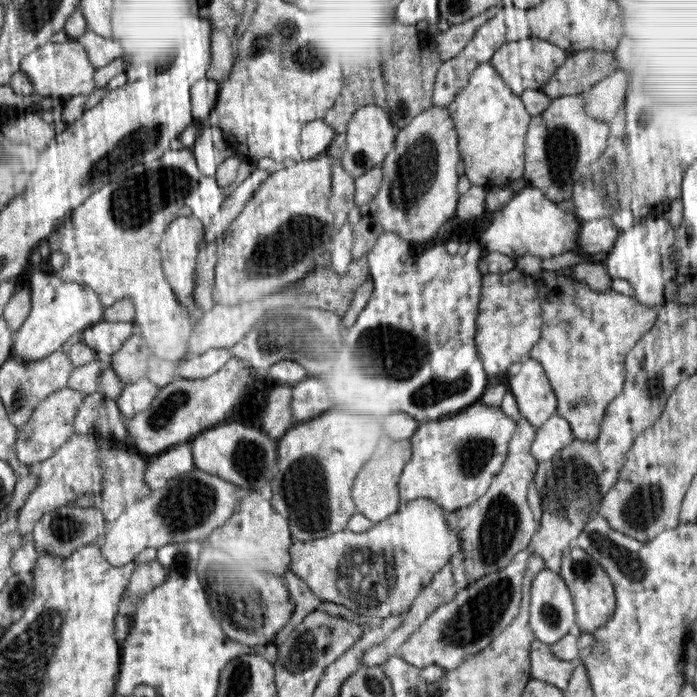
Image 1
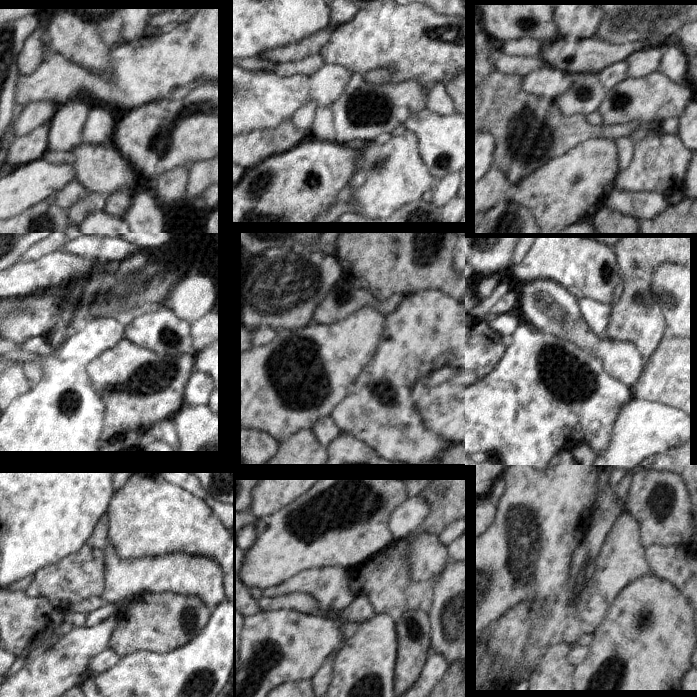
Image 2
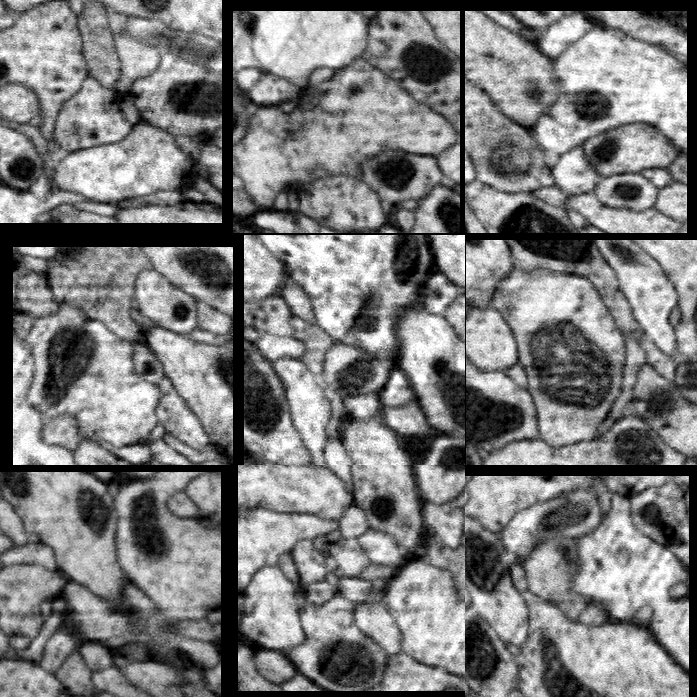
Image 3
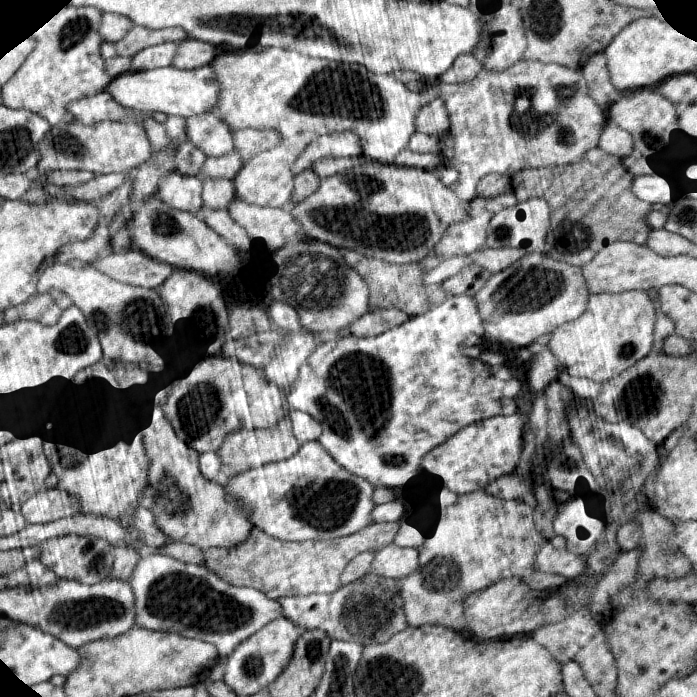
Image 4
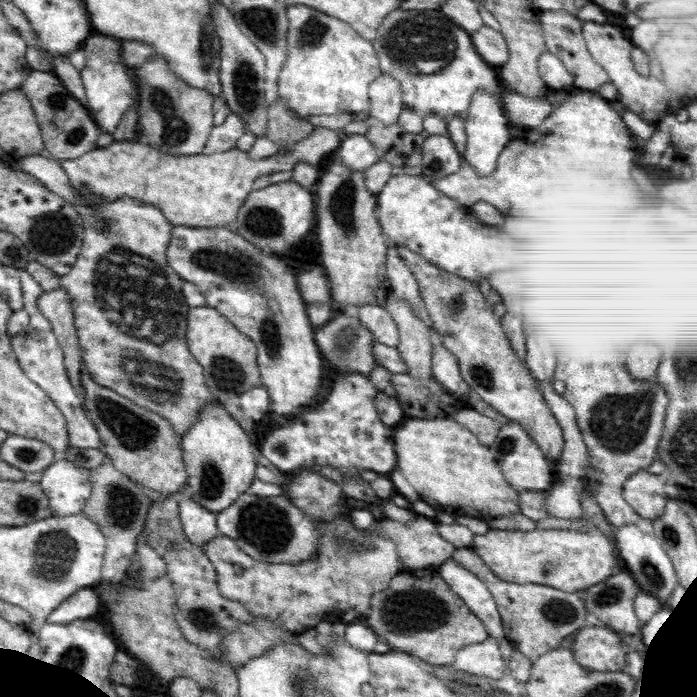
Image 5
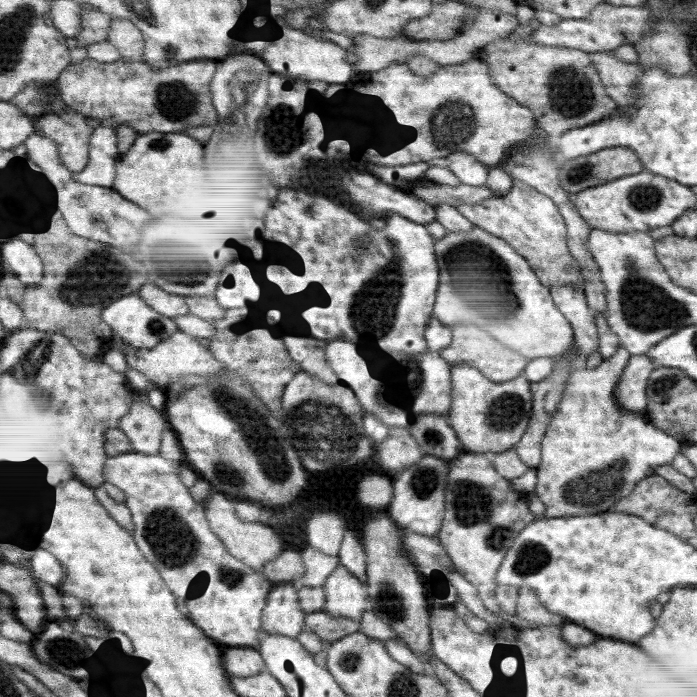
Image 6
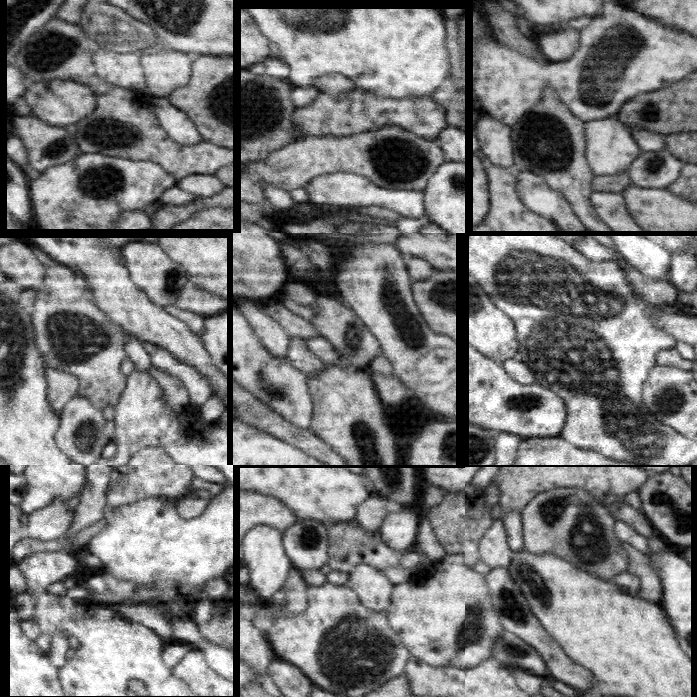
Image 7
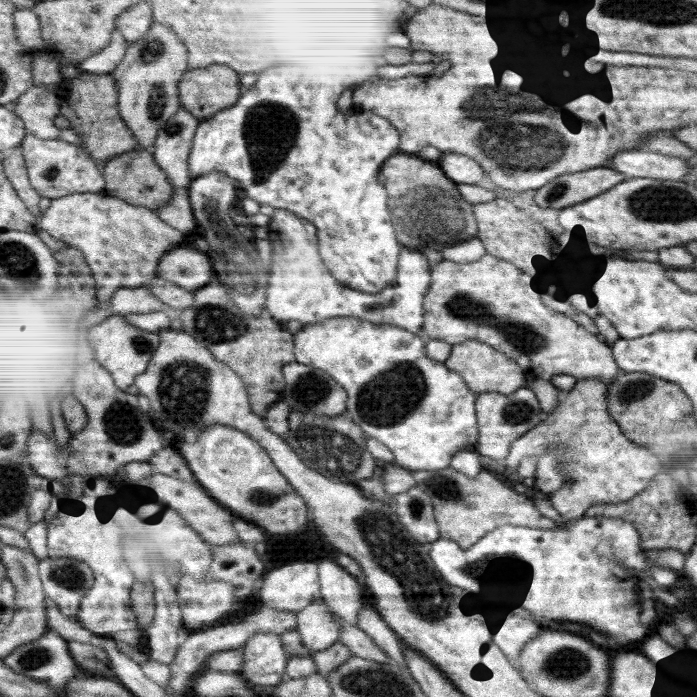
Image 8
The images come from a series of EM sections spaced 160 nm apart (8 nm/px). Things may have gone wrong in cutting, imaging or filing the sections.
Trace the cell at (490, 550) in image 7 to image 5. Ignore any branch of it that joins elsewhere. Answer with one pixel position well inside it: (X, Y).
(223, 136)

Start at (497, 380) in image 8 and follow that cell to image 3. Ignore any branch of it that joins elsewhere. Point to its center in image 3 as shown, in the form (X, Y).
(482, 334)

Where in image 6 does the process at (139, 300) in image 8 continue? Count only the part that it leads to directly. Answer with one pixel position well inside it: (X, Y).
(171, 305)

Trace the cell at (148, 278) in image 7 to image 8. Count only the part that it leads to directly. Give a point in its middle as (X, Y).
(127, 352)

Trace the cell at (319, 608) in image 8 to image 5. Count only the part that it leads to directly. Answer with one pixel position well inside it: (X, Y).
(355, 151)

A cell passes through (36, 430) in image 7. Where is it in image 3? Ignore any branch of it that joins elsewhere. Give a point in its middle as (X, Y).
(72, 510)

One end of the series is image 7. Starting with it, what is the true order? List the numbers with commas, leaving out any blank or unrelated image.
7, 5, 3, 1, 4, 6, 2, 8

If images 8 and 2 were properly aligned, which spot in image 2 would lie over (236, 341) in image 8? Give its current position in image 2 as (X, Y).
(410, 247)

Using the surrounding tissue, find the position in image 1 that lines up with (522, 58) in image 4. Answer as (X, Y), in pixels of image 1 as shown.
(220, 35)

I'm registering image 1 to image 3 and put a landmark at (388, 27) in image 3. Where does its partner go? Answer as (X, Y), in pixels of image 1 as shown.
(683, 343)

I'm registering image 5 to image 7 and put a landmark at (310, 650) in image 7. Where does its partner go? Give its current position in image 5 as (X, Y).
(457, 67)

